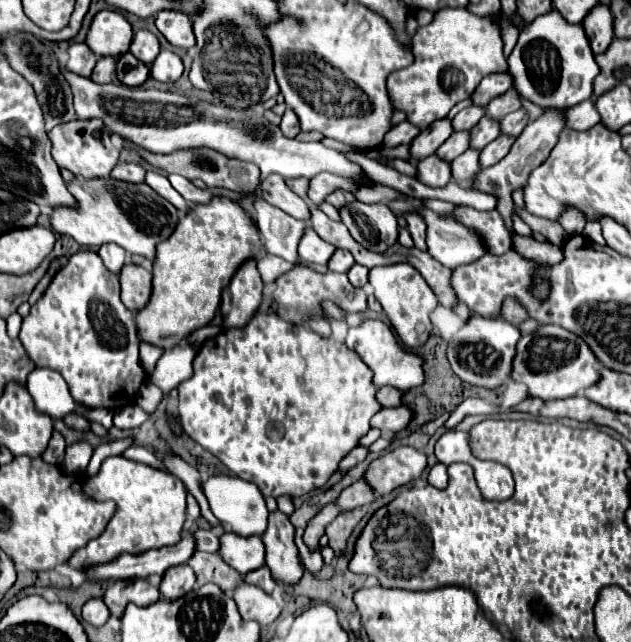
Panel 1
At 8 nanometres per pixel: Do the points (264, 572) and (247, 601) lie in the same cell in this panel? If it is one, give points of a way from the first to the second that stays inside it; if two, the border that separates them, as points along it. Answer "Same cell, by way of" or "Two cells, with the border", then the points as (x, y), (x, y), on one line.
Two cells, with the border (243, 578), (245, 581), (247, 581), (248, 584), (259, 586), (260, 588), (264, 589), (264, 592), (271, 594)

